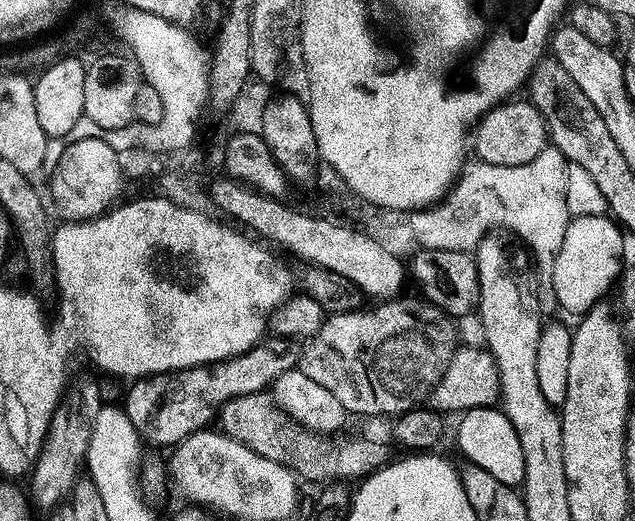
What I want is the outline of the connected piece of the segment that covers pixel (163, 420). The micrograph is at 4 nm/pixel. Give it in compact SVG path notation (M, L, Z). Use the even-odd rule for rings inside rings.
M269 338L248 351L221 362L188 367L166 374L135 380L126 395L124 408L140 437L148 444L173 447L188 435L207 428L218 410L233 398L267 390L282 373L299 366L302 345L299 340Z

